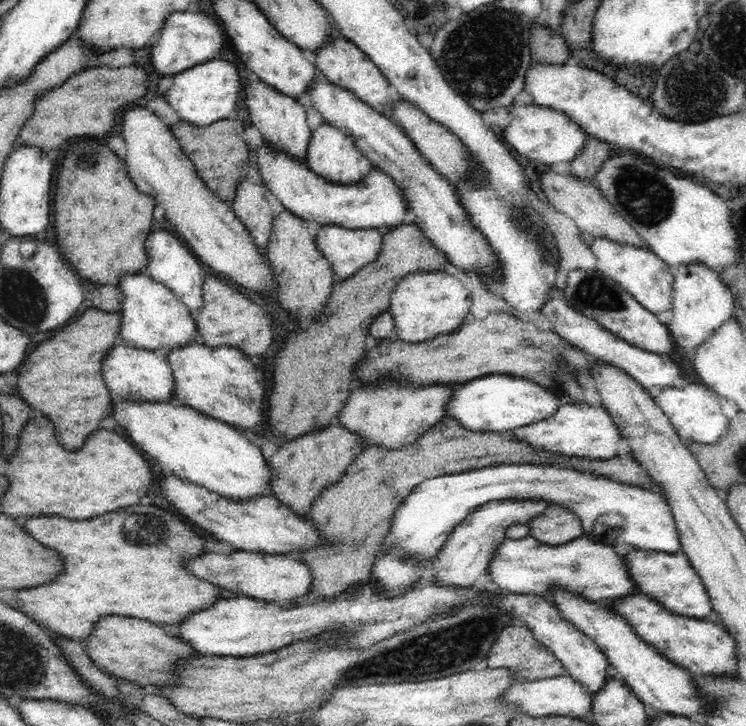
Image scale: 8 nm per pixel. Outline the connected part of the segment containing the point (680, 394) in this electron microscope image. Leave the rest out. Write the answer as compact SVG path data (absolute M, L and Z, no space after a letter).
M688 384L682 389L669 387L662 390L654 400L670 419L678 436L682 436L690 443L714 444L728 428L729 419L722 411L718 396L704 384Z

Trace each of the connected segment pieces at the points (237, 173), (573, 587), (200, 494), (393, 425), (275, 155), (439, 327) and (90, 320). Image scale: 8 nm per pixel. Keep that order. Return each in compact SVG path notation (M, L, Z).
M222 119L205 127L196 127L180 120L172 126L172 132L206 186L219 199L230 202L235 196L236 186L250 170L250 151L247 150L245 137L247 130L242 120Z
M526 536L526 538L512 540L506 538L498 548L494 549L496 556L490 562L490 580L496 589L502 589L504 592L512 592L514 594L540 594L543 598L543 592L550 585L557 585L560 583L562 587L566 585L568 591L573 591L588 597L590 601L608 602L610 600L620 600L620 598L628 598L641 592L640 587L636 585L632 571L628 569L626 563L626 555L618 551L614 545L604 546L598 542L592 542L588 538L575 538L572 542L560 545L542 544L541 541L534 539L534 537Z
M164 476L160 480L160 486L164 498L172 502L180 514L200 526L201 530L214 534L218 541L224 540L236 549L282 556L319 543L320 537L316 528L307 522L307 516L293 514L289 508L278 502L273 494L260 493L247 499L234 499L210 492L208 488L182 480L178 476Z
M382 380L378 387L358 388L351 392L344 408L339 412L338 426L362 438L367 446L381 450L402 450L434 426L445 414L443 406L452 396L454 385L433 387L394 387Z
M270 141L268 146L262 144L254 148L254 152L258 160L256 166L266 182L265 186L270 188L271 194L280 204L284 204L294 215L301 216L302 220L322 225L342 225L350 229L378 230L382 226L390 225L390 228L393 228L405 222L402 216L406 216L406 207L403 206L403 196L399 194L398 186L395 186L394 179L390 178L390 175L378 168L372 169L366 178L362 178L357 184L332 184L308 168L306 161L286 153L284 149L272 145Z
M420 270L408 273L403 280L400 280L392 292L389 310L372 322L370 336L379 341L384 337L424 341L458 329L470 312L472 296L470 290L465 288L460 280L444 271Z
M90 307L72 324L56 332L56 336L36 346L17 374L19 396L54 422L58 442L66 450L78 448L78 444L86 440L86 432L94 432L94 428L100 430L102 418L110 416L106 408L110 408L113 398L102 380L102 350L122 341L119 332L118 312Z

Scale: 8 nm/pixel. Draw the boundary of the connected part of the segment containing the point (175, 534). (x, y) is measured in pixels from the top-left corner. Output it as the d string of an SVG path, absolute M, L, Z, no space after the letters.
M138 504L78 522L60 516L34 516L24 518L24 528L40 544L64 554L66 566L54 582L16 589L18 604L34 622L68 639L82 641L100 616L128 616L161 625L179 623L191 611L202 609L222 596L218 585L191 575L186 568L182 568L183 564L178 564L182 556L189 559L203 551L206 548L205 538L198 536L194 528L177 514L170 514L158 506Z

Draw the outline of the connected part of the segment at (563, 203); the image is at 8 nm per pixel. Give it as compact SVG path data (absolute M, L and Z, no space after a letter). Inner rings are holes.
M552 168L540 177L541 188L549 203L558 212L569 216L581 231L588 232L595 237L608 237L610 240L620 241L622 244L641 245L648 248L639 238L638 231L626 222L614 207L603 198L600 190L593 185L593 181L585 177L573 176L572 173L559 174Z

